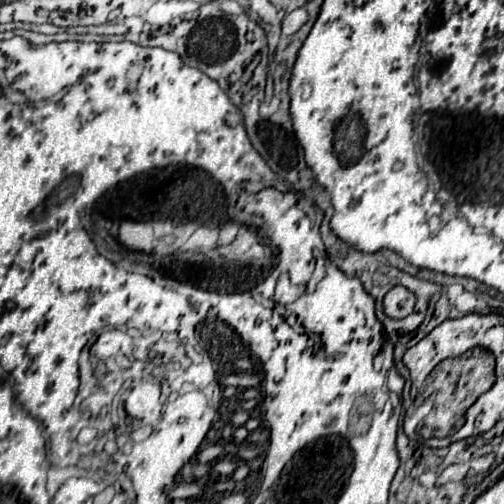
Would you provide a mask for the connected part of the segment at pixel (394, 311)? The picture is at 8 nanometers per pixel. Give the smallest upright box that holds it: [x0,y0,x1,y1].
[383,286,415,320]

